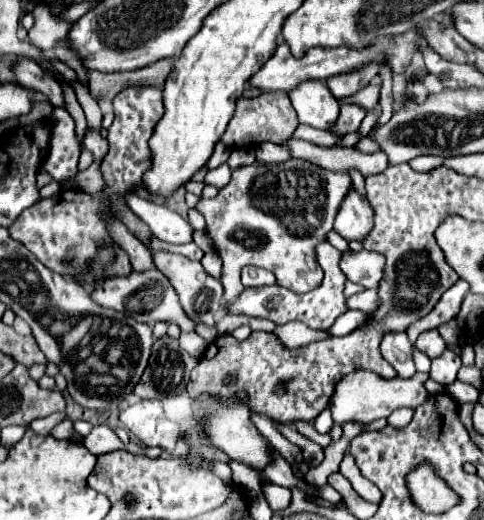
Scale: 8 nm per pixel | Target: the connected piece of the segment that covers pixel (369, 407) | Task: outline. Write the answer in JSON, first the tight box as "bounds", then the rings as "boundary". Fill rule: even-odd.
{"bounds":[329,371,429,441],"boundary":[[[353,371],[353,373],[341,377],[339,383],[335,385],[335,393],[331,397],[331,413],[335,424],[329,435],[334,441],[337,441],[342,437],[343,432],[339,425],[343,423],[357,421],[369,424],[377,419],[388,418],[399,407],[415,409],[429,395],[423,387],[423,381],[428,378],[429,374],[417,372],[417,375],[411,379],[401,379],[401,377],[383,379],[373,371]]]}

